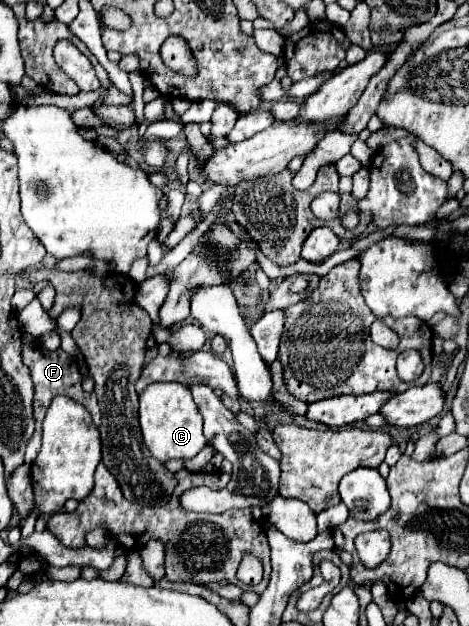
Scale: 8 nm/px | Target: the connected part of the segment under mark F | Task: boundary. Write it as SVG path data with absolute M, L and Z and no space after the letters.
M23 345L21 349L21 355L23 355L23 363L31 369L31 379L33 379L33 415L35 415L35 433L33 437L29 439L27 443L27 453L25 453L25 463L31 465L39 453L39 447L41 447L41 423L43 423L43 417L45 417L45 411L49 407L49 403L53 401L53 397L57 395L67 395L69 399L77 401L79 405L83 405L89 413L91 413L91 419L95 425L101 423L101 411L99 411L99 405L97 405L97 397L93 393L85 393L81 389L81 375L79 375L79 369L77 369L77 363L71 355L67 355L65 351L57 349L57 351L47 351L45 347L37 345L37 347L31 347L31 345Z

